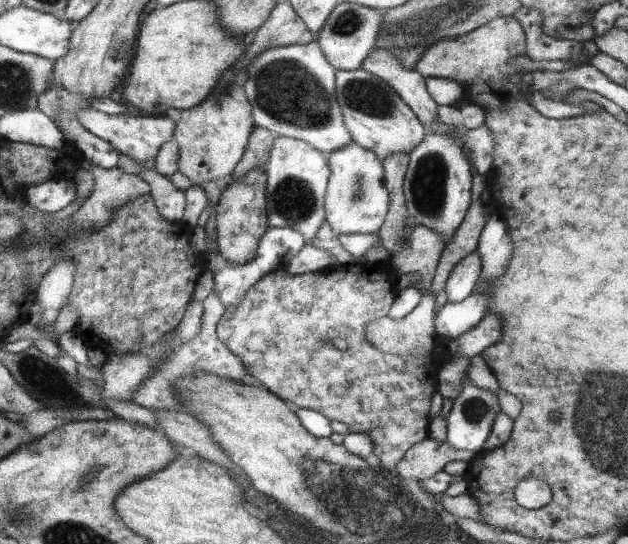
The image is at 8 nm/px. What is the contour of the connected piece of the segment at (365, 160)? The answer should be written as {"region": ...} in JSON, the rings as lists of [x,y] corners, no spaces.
{"region":[[[348,143],[328,154],[330,171],[324,196],[325,219],[334,235],[376,234],[388,213],[389,195],[378,156],[356,143]]]}

